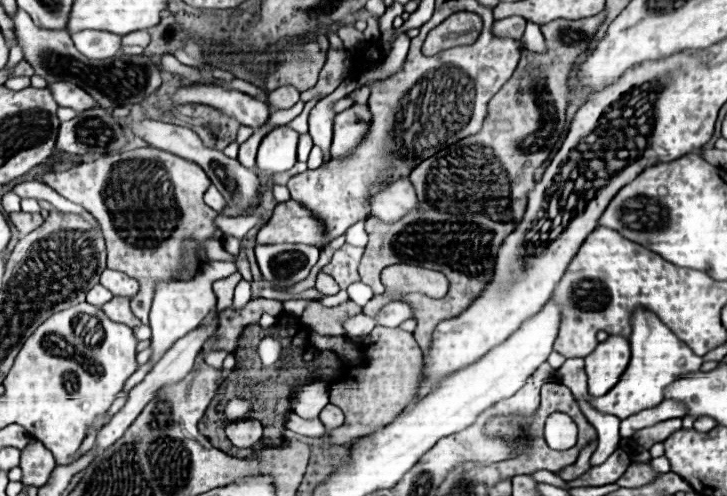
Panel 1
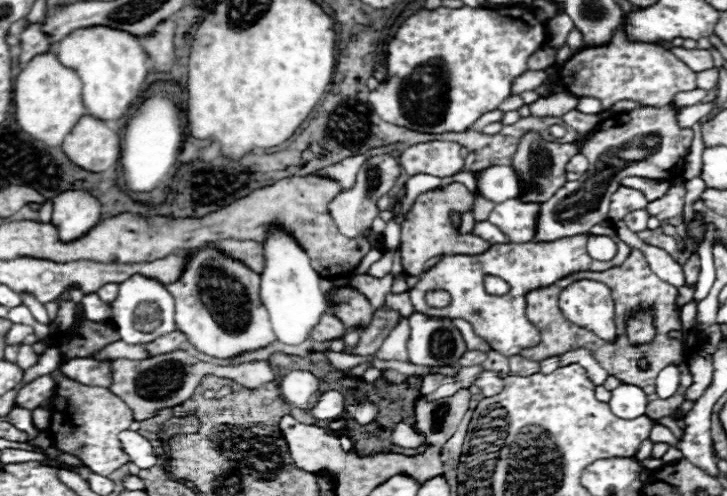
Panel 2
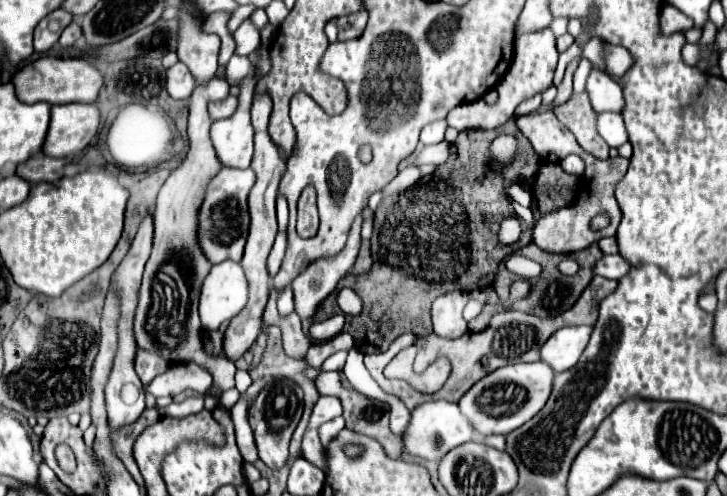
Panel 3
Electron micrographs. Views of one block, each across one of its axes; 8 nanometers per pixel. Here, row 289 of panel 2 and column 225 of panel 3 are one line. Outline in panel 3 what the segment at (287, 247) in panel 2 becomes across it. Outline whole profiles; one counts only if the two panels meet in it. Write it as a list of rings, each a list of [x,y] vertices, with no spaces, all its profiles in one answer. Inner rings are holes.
[[[226,260],[216,266],[212,266],[210,274],[206,276],[202,284],[202,294],[200,294],[200,320],[204,330],[218,330],[222,322],[228,322],[234,318],[248,302],[248,280],[242,270],[240,262]]]

